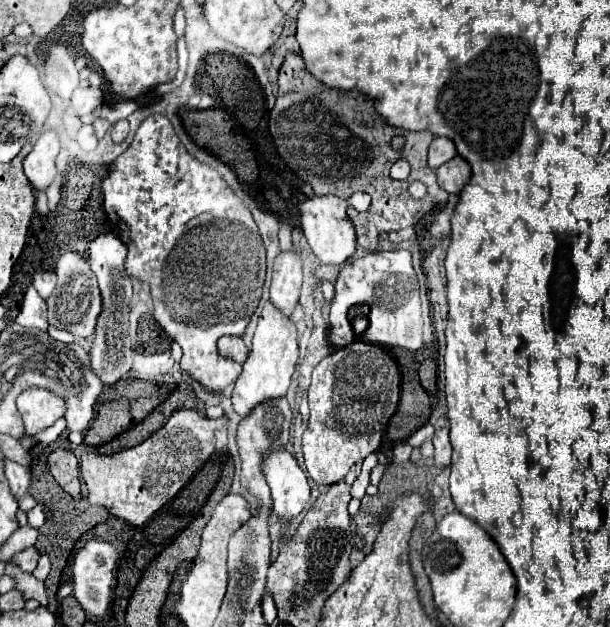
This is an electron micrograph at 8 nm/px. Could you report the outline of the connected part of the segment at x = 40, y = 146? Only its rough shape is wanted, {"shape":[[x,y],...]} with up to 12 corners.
{"shape":[[54,130],[36,140],[24,174],[36,190],[56,176],[60,140]]}

